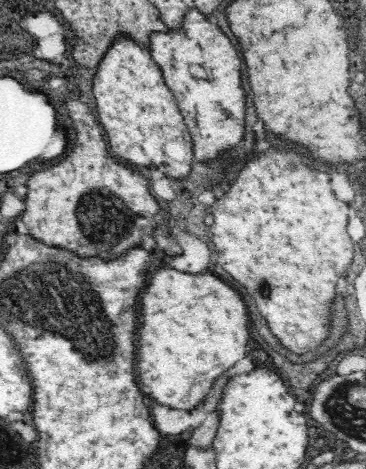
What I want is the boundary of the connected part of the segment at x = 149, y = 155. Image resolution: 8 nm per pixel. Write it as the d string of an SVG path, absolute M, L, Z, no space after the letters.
M128 33L116 35L96 66L93 90L98 122L102 124L104 134L112 146L112 152L118 158L144 167L154 163L168 177L177 180L182 180L186 178L186 174L190 174L194 166L190 164L194 158L191 135L175 96L164 80L161 68L152 60L149 50L144 45L140 45L140 42L132 39Z

